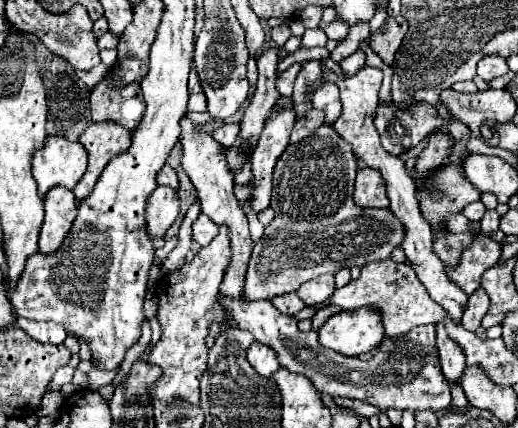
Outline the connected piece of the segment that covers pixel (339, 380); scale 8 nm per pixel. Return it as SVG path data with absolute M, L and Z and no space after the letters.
M218 295L218 301L232 311L238 327L250 331L254 335L254 339L258 343L270 345L282 367L286 367L292 373L300 373L306 375L314 387L322 393L328 393L330 397L348 397L348 399L360 399L366 403L372 403L376 407L380 407L382 411L386 411L388 407L396 407L396 409L410 409L410 411L422 411L422 409L432 409L432 411L440 411L444 407L448 407L450 403L450 387L448 381L444 379L442 371L440 371L440 363L438 363L438 353L436 353L436 329L432 325L420 325L414 327L412 331L408 331L404 337L400 339L384 339L378 353L374 355L374 359L360 359L360 357L344 357L336 351L328 351L320 345L318 341L318 333L316 331L308 331L302 333L296 327L294 317L290 315L280 315L280 311L270 303L270 301L236 301L236 299L226 299L222 295Z

